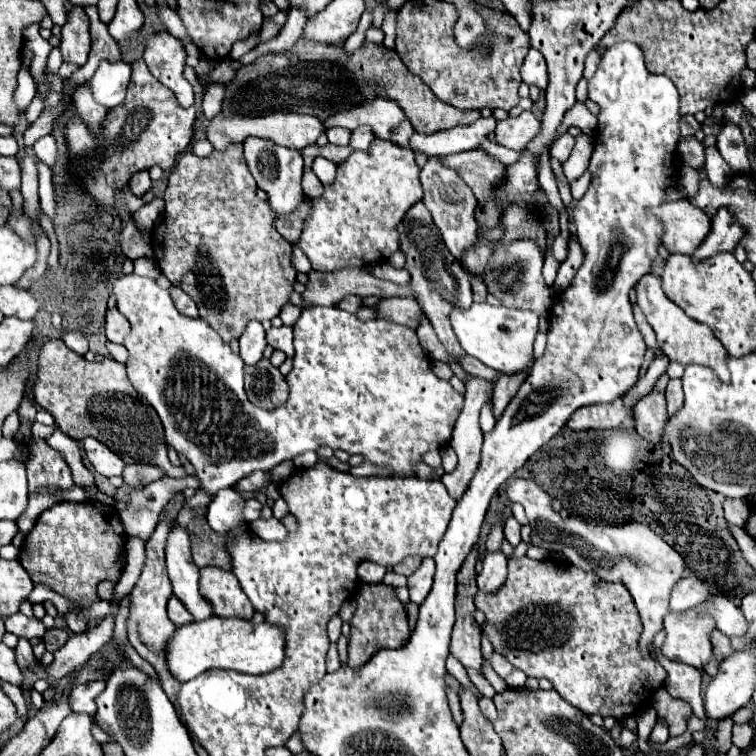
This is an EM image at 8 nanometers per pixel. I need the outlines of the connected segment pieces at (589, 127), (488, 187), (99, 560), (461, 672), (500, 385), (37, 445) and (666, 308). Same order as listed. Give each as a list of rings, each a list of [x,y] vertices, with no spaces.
[[[576,102],[564,115],[554,140],[568,132],[570,127],[578,127],[583,133],[595,137],[597,135],[597,126],[597,117],[587,109],[584,103]]]
[[[483,149],[445,155],[441,159],[445,161],[445,165],[451,165],[461,173],[461,177],[481,203],[487,201],[489,193],[495,193],[497,187],[505,181],[505,165]]]
[[[95,501],[87,503],[57,503],[41,517],[37,519],[33,531],[25,537],[25,543],[21,547],[19,561],[29,571],[33,583],[47,583],[53,591],[59,595],[71,599],[73,603],[85,603],[83,609],[89,607],[89,603],[97,601],[97,585],[101,581],[117,581],[121,575],[121,555],[125,545],[125,531],[121,529],[121,521],[117,521],[117,509],[107,507]]]
[[[451,654],[448,656],[446,660],[446,669],[449,674],[456,678],[456,680],[460,683],[461,686],[470,689],[475,693],[475,695],[480,699],[483,696],[478,691],[478,689],[473,685],[470,681],[464,666],[459,662],[456,661]]]
[[[521,371],[515,375],[499,375],[499,379],[493,385],[493,415],[495,417],[499,417],[503,409],[509,405],[519,385],[525,381],[525,377],[527,377],[527,371]]]
[[[31,439],[29,451],[31,451],[31,457],[27,461],[29,491],[37,491],[41,487],[53,487],[53,489],[73,487],[67,461],[45,439]]]
[[[647,273],[637,285],[637,303],[643,309],[649,325],[653,327],[655,335],[657,335],[657,345],[661,347],[661,351],[671,359],[671,361],[679,361],[685,365],[691,363],[699,363],[699,365],[707,365],[711,367],[717,375],[721,375],[721,381],[729,381],[729,369],[725,369],[725,357],[727,351],[721,345],[721,341],[713,335],[713,331],[707,325],[701,325],[697,321],[693,321],[691,317],[685,315],[683,309],[679,309],[661,289],[661,281],[657,275]]]

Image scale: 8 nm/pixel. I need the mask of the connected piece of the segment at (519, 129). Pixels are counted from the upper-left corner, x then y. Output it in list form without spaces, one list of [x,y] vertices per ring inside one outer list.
[[[523,111],[519,117],[499,121],[495,129],[499,145],[505,145],[515,151],[523,151],[527,143],[539,133],[541,133],[541,119],[537,119],[533,111]]]

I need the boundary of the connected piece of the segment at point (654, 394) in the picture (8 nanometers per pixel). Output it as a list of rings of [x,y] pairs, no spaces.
[[[651,391],[643,399],[639,399],[639,403],[633,407],[633,419],[635,419],[635,431],[643,439],[659,443],[667,421],[665,395],[659,391]]]

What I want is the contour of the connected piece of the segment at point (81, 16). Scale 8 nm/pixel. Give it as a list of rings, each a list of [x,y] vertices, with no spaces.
[[[73,7],[73,17],[69,17],[61,29],[59,49],[67,63],[85,65],[91,49],[91,35],[89,35],[89,17],[83,7]]]

